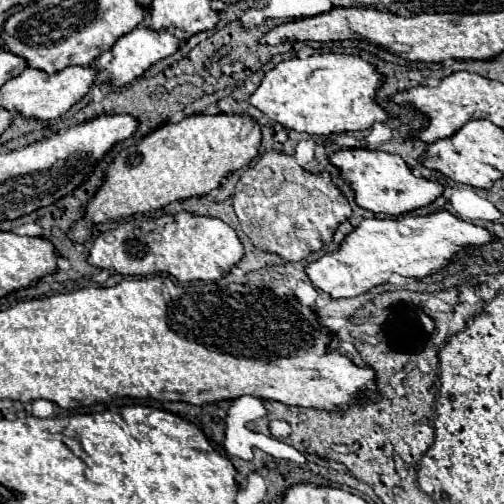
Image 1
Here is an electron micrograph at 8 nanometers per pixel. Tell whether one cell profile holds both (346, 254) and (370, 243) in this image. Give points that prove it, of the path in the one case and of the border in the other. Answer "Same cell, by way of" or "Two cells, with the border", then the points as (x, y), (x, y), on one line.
Same cell, by way of (358, 250)

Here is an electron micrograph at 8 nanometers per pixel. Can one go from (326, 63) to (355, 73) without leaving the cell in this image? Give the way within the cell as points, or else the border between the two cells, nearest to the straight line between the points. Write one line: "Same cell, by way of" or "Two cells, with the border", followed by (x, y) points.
Same cell, by way of (340, 64)

